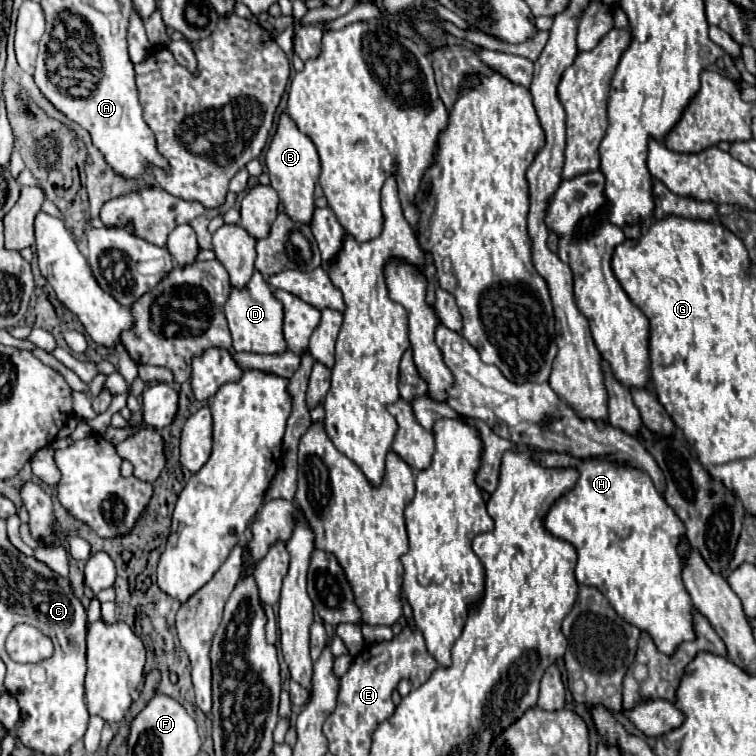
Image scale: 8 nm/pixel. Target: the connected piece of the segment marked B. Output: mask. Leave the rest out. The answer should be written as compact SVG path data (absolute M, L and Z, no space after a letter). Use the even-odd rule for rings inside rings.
M284 112L280 114L276 134L272 136L272 142L266 150L266 166L270 186L280 194L280 200L286 206L286 214L290 214L290 218L294 218L296 222L310 224L314 212L314 184L318 182L320 174L320 158L314 142L306 134L302 134L296 122Z

